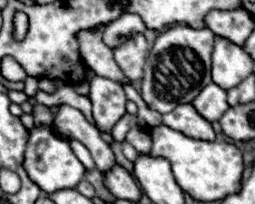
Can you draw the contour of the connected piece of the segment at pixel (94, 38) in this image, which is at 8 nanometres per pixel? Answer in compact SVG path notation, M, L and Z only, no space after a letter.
M104 27L78 33L82 61L86 63L88 69L92 69L92 71L94 71L96 75L100 75L100 77L112 79L112 81L122 83L122 85L130 85L130 79L120 71L120 67L118 67L116 61L114 61L112 49L104 45L104 41L102 41L102 31L104 31Z

